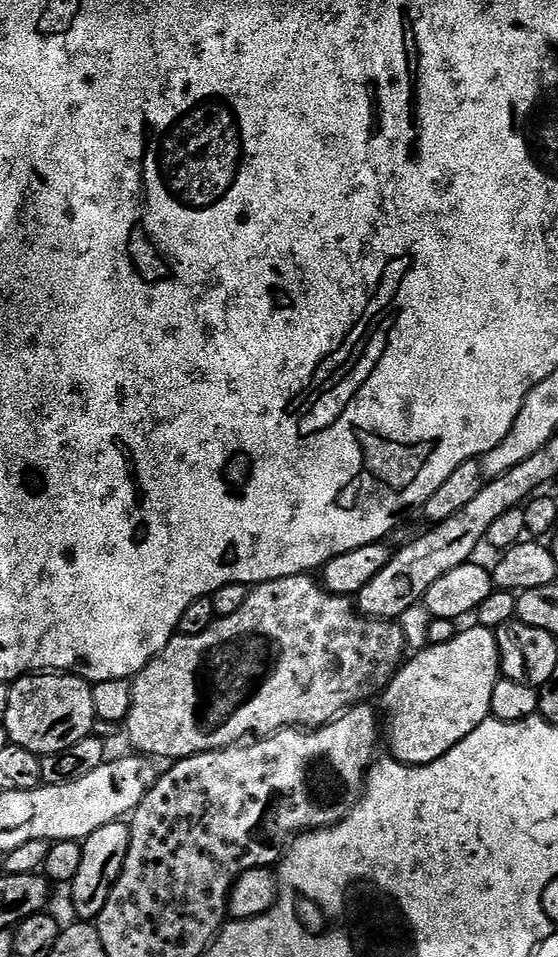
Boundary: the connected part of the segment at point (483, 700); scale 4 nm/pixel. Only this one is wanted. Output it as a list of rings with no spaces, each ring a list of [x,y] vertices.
[[[473,626],[465,630],[457,631],[456,636],[450,638],[449,641],[442,642],[440,645],[431,645],[426,647],[425,652],[420,652],[416,657],[409,659],[407,663],[401,667],[394,679],[388,684],[382,693],[384,699],[384,712],[382,708],[382,716],[388,719],[388,728],[386,724],[386,744],[392,747],[391,755],[399,760],[402,764],[429,764],[438,758],[442,758],[442,754],[446,754],[450,750],[454,750],[454,746],[458,746],[458,742],[462,742],[462,738],[466,738],[470,734],[474,734],[474,730],[478,730],[478,726],[482,726],[484,720],[492,716],[492,707],[490,706],[490,698],[494,698],[494,686],[502,679],[500,670],[500,651],[498,650],[498,642],[493,629],[483,628],[481,626]]]

